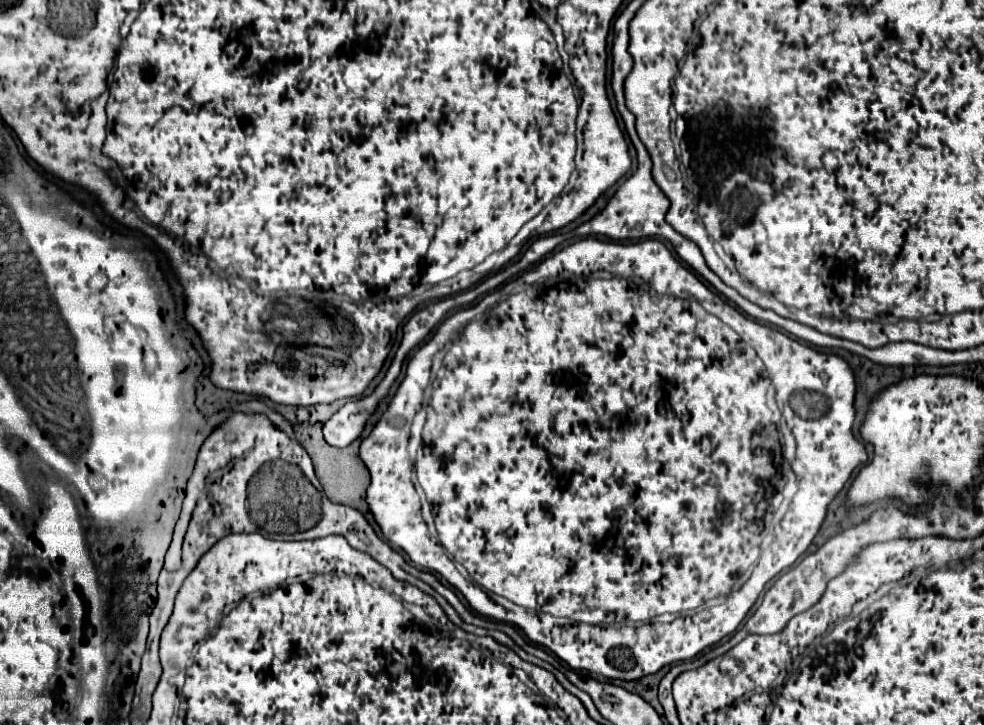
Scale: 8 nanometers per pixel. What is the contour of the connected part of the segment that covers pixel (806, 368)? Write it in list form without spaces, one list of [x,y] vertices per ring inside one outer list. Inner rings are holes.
[[[592,236],[583,238],[582,241],[576,241],[576,243],[568,245],[568,247],[564,247],[560,253],[556,253],[556,255],[552,255],[552,257],[544,259],[544,261],[542,261],[540,265],[536,265],[532,271],[524,273],[524,275],[520,277],[520,281],[524,281],[524,283],[526,283],[526,281],[534,281],[536,277],[538,277],[538,279],[544,279],[544,281],[542,281],[542,283],[528,285],[528,287],[526,287],[526,289],[522,289],[520,293],[510,295],[506,301],[490,303],[490,295],[488,295],[480,305],[470,307],[470,309],[464,309],[464,311],[460,311],[456,317],[452,317],[452,319],[448,319],[448,321],[444,321],[444,323],[442,323],[444,331],[452,331],[452,329],[454,329],[456,333],[448,333],[448,337],[440,337],[440,341],[438,341],[438,343],[442,343],[442,341],[450,339],[450,341],[452,341],[452,347],[450,347],[450,351],[444,355],[444,361],[442,361],[442,367],[440,367],[440,369],[438,369],[438,373],[436,373],[436,379],[432,379],[432,381],[430,381],[430,369],[432,369],[432,367],[418,367],[418,381],[410,381],[410,383],[406,383],[406,377],[404,377],[404,381],[398,385],[398,393],[396,393],[396,395],[398,395],[398,405],[396,405],[396,395],[394,395],[394,397],[390,399],[390,403],[388,403],[386,411],[384,411],[384,413],[380,415],[380,419],[376,421],[376,425],[374,425],[372,433],[370,433],[368,437],[364,437],[364,439],[362,439],[362,443],[360,443],[360,459],[364,459],[364,465],[368,467],[368,471],[370,471],[370,475],[372,475],[372,483],[370,483],[370,487],[368,487],[368,495],[366,495],[366,503],[368,503],[368,507],[370,507],[370,513],[372,513],[372,517],[374,517],[374,521],[380,525],[380,529],[382,529],[384,537],[386,537],[388,541],[392,541],[396,547],[404,549],[404,553],[412,559],[412,563],[414,563],[416,567],[422,567],[422,569],[434,571],[434,573],[438,573],[440,577],[444,577],[452,587],[456,587],[456,589],[466,597],[466,601],[470,603],[470,607],[472,607],[476,613],[480,613],[480,615],[484,615],[484,617],[492,617],[492,619],[496,619],[496,621],[506,621],[506,623],[514,623],[514,625],[518,625],[518,627],[524,631],[526,638],[530,642],[532,641],[535,645],[544,646],[546,649],[550,649],[550,651],[552,651],[552,653],[556,653],[562,661],[566,661],[572,669],[584,669],[584,671],[590,671],[590,673],[594,673],[594,675],[598,675],[598,677],[604,677],[604,679],[636,681],[636,679],[642,679],[644,675],[650,675],[650,673],[660,671],[660,667],[664,667],[664,665],[670,665],[670,663],[676,663],[676,661],[692,659],[692,657],[696,657],[698,653],[702,653],[706,647],[712,647],[712,645],[716,645],[720,639],[724,639],[726,635],[734,633],[734,631],[738,629],[738,625],[742,623],[742,619],[746,617],[746,613],[750,611],[750,607],[756,603],[756,599],[758,599],[758,595],[762,593],[762,589],[765,588],[763,592],[765,592],[766,595],[766,591],[768,591],[768,589],[778,581],[776,575],[778,575],[780,571],[784,571],[784,569],[790,571],[790,569],[792,569],[792,567],[796,567],[796,565],[798,565],[806,555],[812,555],[812,553],[809,552],[807,554],[802,553],[808,549],[808,545],[812,543],[814,535],[820,531],[820,527],[822,527],[822,523],[824,523],[824,519],[826,519],[828,505],[836,499],[836,495],[840,493],[840,489],[844,487],[844,483],[848,481],[848,477],[852,475],[852,471],[854,471],[856,467],[864,465],[864,463],[866,463],[866,459],[868,459],[868,455],[866,455],[866,447],[864,447],[864,445],[854,437],[854,433],[852,433],[852,425],[854,425],[854,419],[856,419],[856,409],[854,409],[856,379],[854,379],[854,373],[852,373],[850,365],[848,365],[844,359],[840,359],[839,356],[830,353],[823,353],[822,351],[816,351],[816,345],[806,343],[806,341],[802,341],[802,339],[797,339],[802,342],[798,343],[798,341],[796,341],[796,337],[794,337],[794,335],[790,335],[788,331],[784,331],[782,327],[776,327],[776,325],[772,325],[772,323],[758,321],[758,319],[755,319],[756,321],[754,321],[754,319],[751,319],[746,315],[744,316],[740,311],[736,311],[734,307],[730,307],[728,303],[724,303],[724,301],[722,301],[718,295],[714,295],[714,293],[712,293],[712,291],[710,291],[710,289],[708,289],[708,287],[706,287],[706,285],[704,285],[696,275],[692,275],[684,265],[680,265],[680,263],[672,257],[672,253],[664,247],[664,243],[662,243],[662,241],[659,241],[654,237],[646,238],[642,240],[642,242],[626,242],[626,244],[621,241],[600,241],[599,238]],[[658,291],[680,291],[680,295],[682,295],[682,293],[686,293],[686,295],[694,295],[694,299],[680,297],[680,295],[658,293]],[[428,381],[430,381],[430,397],[426,399],[426,425],[424,425],[424,429],[422,429],[422,447],[420,447],[420,449],[418,449],[418,453],[416,453],[416,477],[418,477],[420,487],[422,487],[422,489],[424,489],[424,493],[426,493],[428,503],[432,505],[432,511],[434,511],[434,517],[436,517],[436,519],[434,519],[434,523],[436,523],[436,531],[438,531],[438,541],[440,541],[440,543],[438,543],[434,537],[430,537],[428,527],[426,527],[426,523],[424,523],[424,519],[422,519],[422,513],[418,513],[418,511],[420,511],[420,499],[418,499],[418,493],[416,493],[414,483],[412,483],[412,473],[414,473],[414,471],[412,471],[412,461],[410,461],[410,457],[408,457],[408,453],[406,453],[406,443],[408,443],[408,433],[410,433],[410,421],[412,421],[412,415],[416,415],[416,411],[418,411],[418,409],[420,409],[420,405],[422,405],[424,389],[426,389]],[[782,414],[785,417],[788,426],[793,431],[792,433],[794,437],[796,437],[796,443],[798,443],[796,459],[794,459],[794,471],[788,462],[788,460],[791,460],[792,458],[783,457],[780,443],[782,433],[779,432],[776,427]],[[774,457],[782,458],[782,465],[780,466],[782,484],[776,484],[776,481],[774,481],[774,475],[776,475],[776,479],[778,479],[778,469],[777,464],[775,464]],[[792,473],[794,475],[795,473],[798,475],[798,487],[800,487],[800,489],[798,489],[798,493],[796,493],[794,501],[791,500],[785,502],[783,501],[784,497],[782,490],[787,483],[786,475],[792,475]],[[446,551],[448,551],[448,553],[450,553],[450,555],[452,555],[460,565],[464,565],[464,567],[466,567],[466,571],[470,573],[470,577],[472,577],[472,579],[466,579],[466,577],[462,577],[462,575],[460,575],[460,571],[456,569],[456,565],[452,563],[452,559],[446,555]],[[488,593],[494,593],[494,595],[506,597],[506,599],[508,599],[508,601],[512,601],[514,605],[524,607],[524,609],[528,609],[528,611],[518,611],[518,613],[510,613],[508,609],[506,609],[506,611],[498,611],[498,603],[494,603],[494,601],[490,599],[490,595],[488,595]],[[718,595],[728,595],[726,603],[722,603],[720,607],[708,607],[708,609],[702,609],[702,611],[694,611],[694,609],[698,609],[700,605],[704,605],[706,601],[710,601],[710,599],[714,599],[714,597],[718,597]],[[664,613],[674,613],[674,615],[676,615],[676,613],[682,613],[682,617],[678,617],[678,619],[674,619],[674,621],[670,621],[670,623],[658,623],[658,621],[654,621],[656,617],[660,617],[660,615],[664,615]]]

